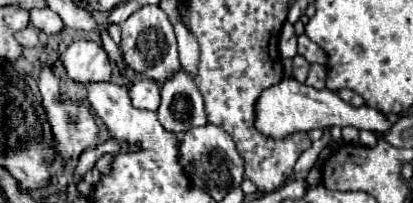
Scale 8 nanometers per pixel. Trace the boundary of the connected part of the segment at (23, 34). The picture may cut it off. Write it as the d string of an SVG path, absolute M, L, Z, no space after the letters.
M29 25L27 29L23 29L23 31L17 33L17 41L21 43L21 47L35 47L37 41L39 41L37 29L33 25Z

